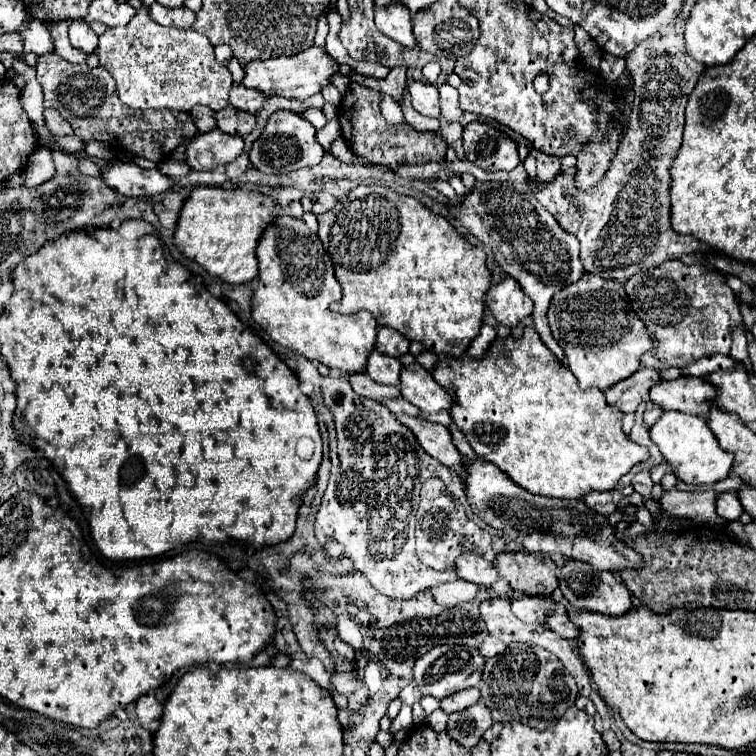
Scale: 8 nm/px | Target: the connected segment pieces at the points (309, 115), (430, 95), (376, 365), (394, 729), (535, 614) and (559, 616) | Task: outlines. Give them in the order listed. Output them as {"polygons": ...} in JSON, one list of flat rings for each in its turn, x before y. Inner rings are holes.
{"polygons":[[[309,109,309,111,305,111,303,113,303,117,315,127,315,129,321,129,321,127,325,127,325,123,327,123,327,117,323,115,323,111,321,109]],[[407,79,407,91,411,95,411,105,415,111,427,117,439,117,439,97,437,97,437,87,421,81]],[[373,351,367,357,367,367,365,373,383,385,399,385,399,373,401,373,401,363,395,357,387,357,379,351]],[[404,704,395,720,393,720,390,732,396,734,402,728,412,728,413,725,412,707]],[[513,595,511,597,511,611,517,615,523,623,539,621,543,623,545,613,555,607,555,601,551,597,529,597,529,595]],[[559,603,557,609,547,617,545,625,551,627,551,631,559,633,559,635,565,637,565,639,575,639,575,637,579,635,577,629,575,629,575,625,571,625,571,619,567,617,567,611,565,611,565,607,563,607,561,603]]]}

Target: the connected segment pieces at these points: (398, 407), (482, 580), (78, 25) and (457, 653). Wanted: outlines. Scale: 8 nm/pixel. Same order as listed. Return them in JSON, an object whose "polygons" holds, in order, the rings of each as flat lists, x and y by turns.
{"polygons":[[[395,397,395,399,385,399,383,401,383,405,387,407,387,409,391,409,391,413,407,413,407,415,411,415,411,417,419,417,419,409,415,407,415,405,411,405,409,401,405,401,403,397]],[[463,553,455,559,455,571,457,577,481,587,489,587,497,581,497,573,495,567,491,565,491,561,485,561,481,555,477,553]],[[73,21,69,25,69,43,71,43,71,47,89,55,97,47,97,35,93,33,93,29,87,23]],[[439,645,433,647,429,653,425,653,417,663,413,671,413,679,419,685,423,695,433,695,437,699,449,697,455,691,477,687,481,681,485,657,475,647,461,647,461,645]]]}

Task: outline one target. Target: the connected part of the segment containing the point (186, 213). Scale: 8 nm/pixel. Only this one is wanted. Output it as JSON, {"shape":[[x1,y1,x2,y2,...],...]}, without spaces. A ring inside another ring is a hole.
{"shape":[[193,187,181,207,173,239,177,249,181,247,183,255,199,263,209,275,231,285,249,283,257,277,257,239,271,223,275,209,277,205,271,197,255,191]]}

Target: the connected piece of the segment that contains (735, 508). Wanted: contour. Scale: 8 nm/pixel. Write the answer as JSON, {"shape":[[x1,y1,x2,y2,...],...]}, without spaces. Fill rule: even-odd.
{"shape":[[725,491,725,493,717,495,715,511,725,521,737,521,739,515,743,513,743,507,739,505,739,499,735,497,735,491]]}

